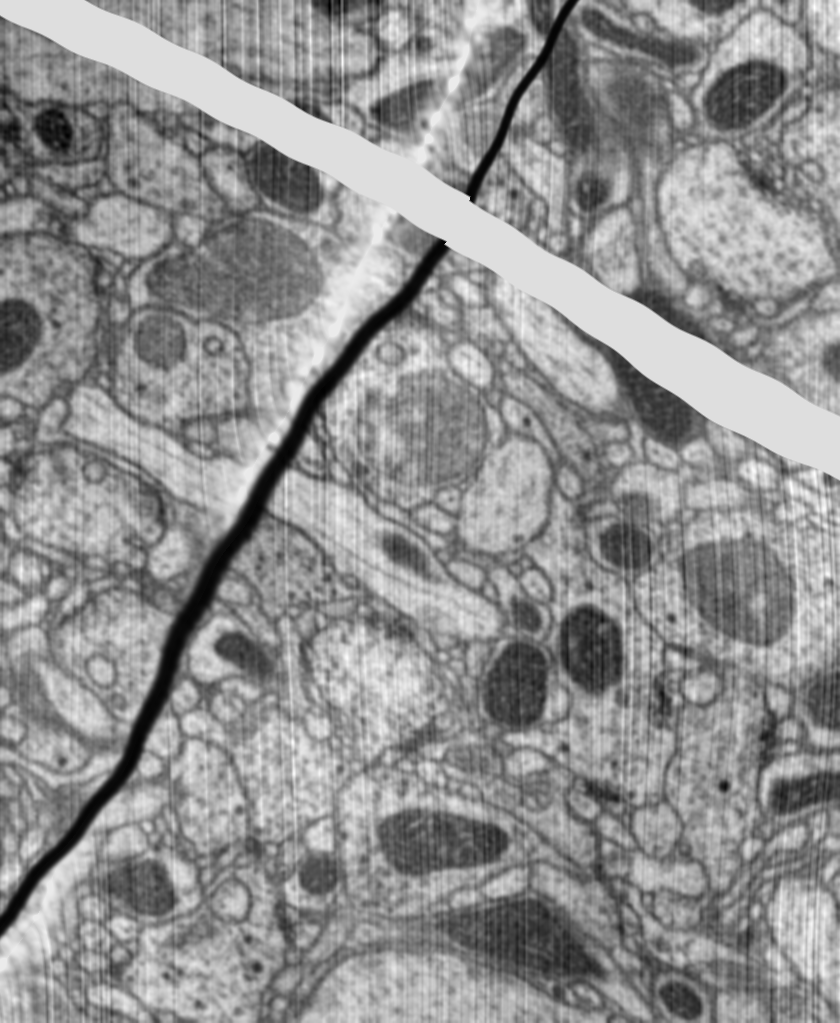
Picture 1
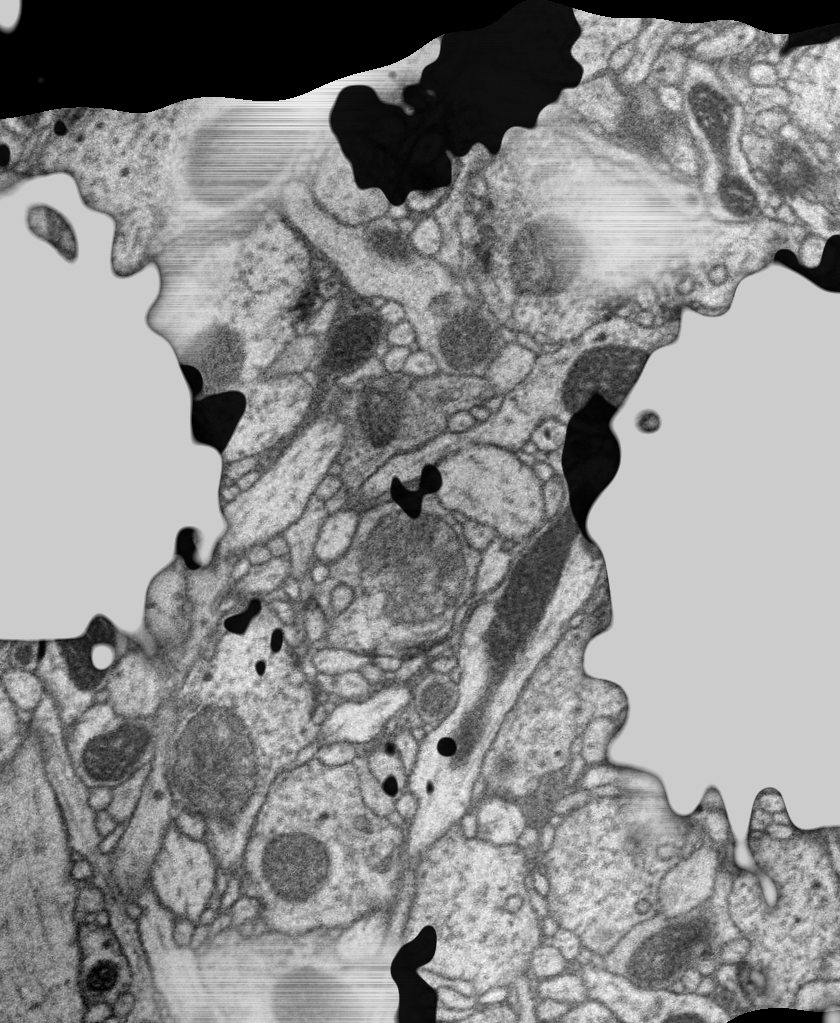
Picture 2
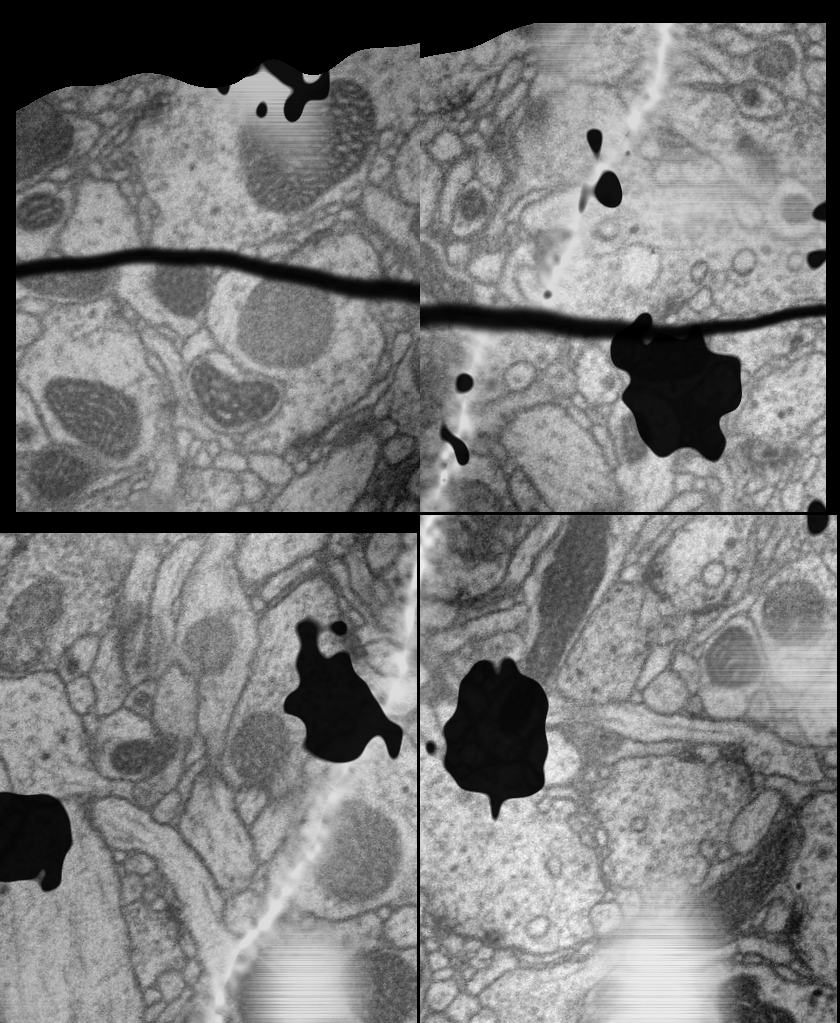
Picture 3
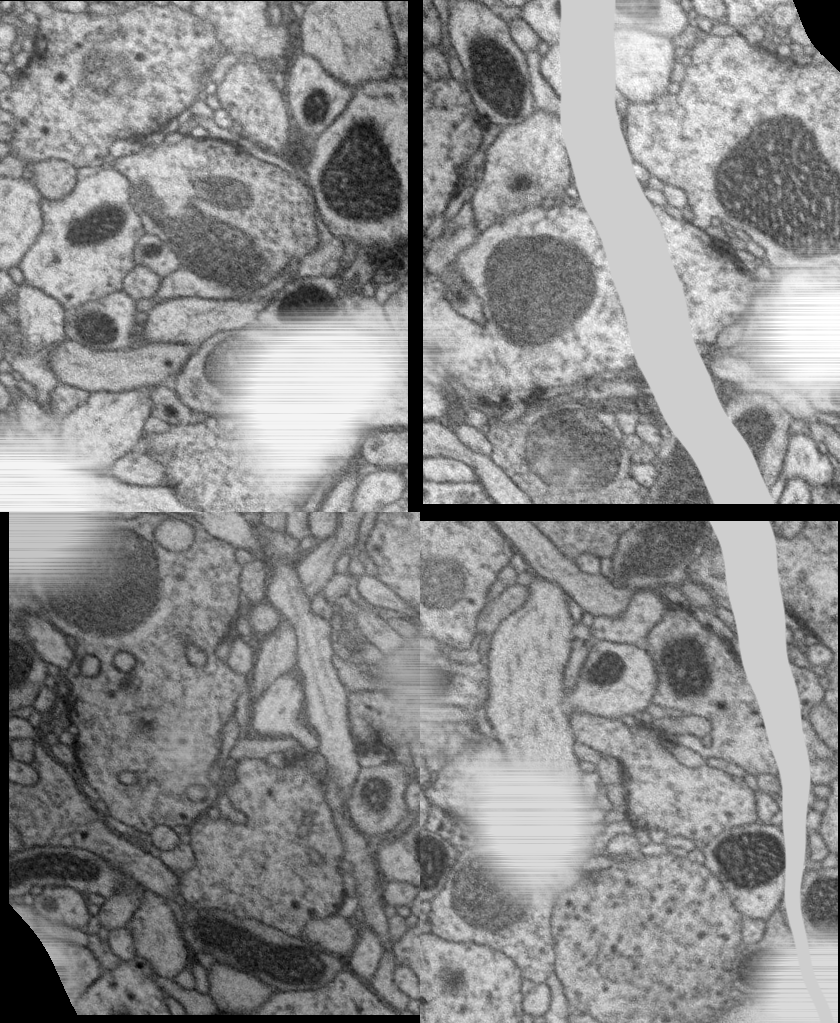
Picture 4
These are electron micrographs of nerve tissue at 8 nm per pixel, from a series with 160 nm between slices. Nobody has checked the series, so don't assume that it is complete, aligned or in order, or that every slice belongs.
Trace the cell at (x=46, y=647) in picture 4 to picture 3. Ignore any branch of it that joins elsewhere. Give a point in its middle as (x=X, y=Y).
(x=405, y=927)

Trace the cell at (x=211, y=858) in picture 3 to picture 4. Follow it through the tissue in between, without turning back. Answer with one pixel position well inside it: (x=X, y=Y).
(x=95, y=436)

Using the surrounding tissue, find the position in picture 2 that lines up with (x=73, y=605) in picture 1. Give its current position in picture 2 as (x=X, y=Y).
(x=571, y=918)

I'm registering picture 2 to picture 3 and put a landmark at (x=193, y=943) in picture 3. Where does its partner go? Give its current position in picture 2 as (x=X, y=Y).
(x=144, y=948)

